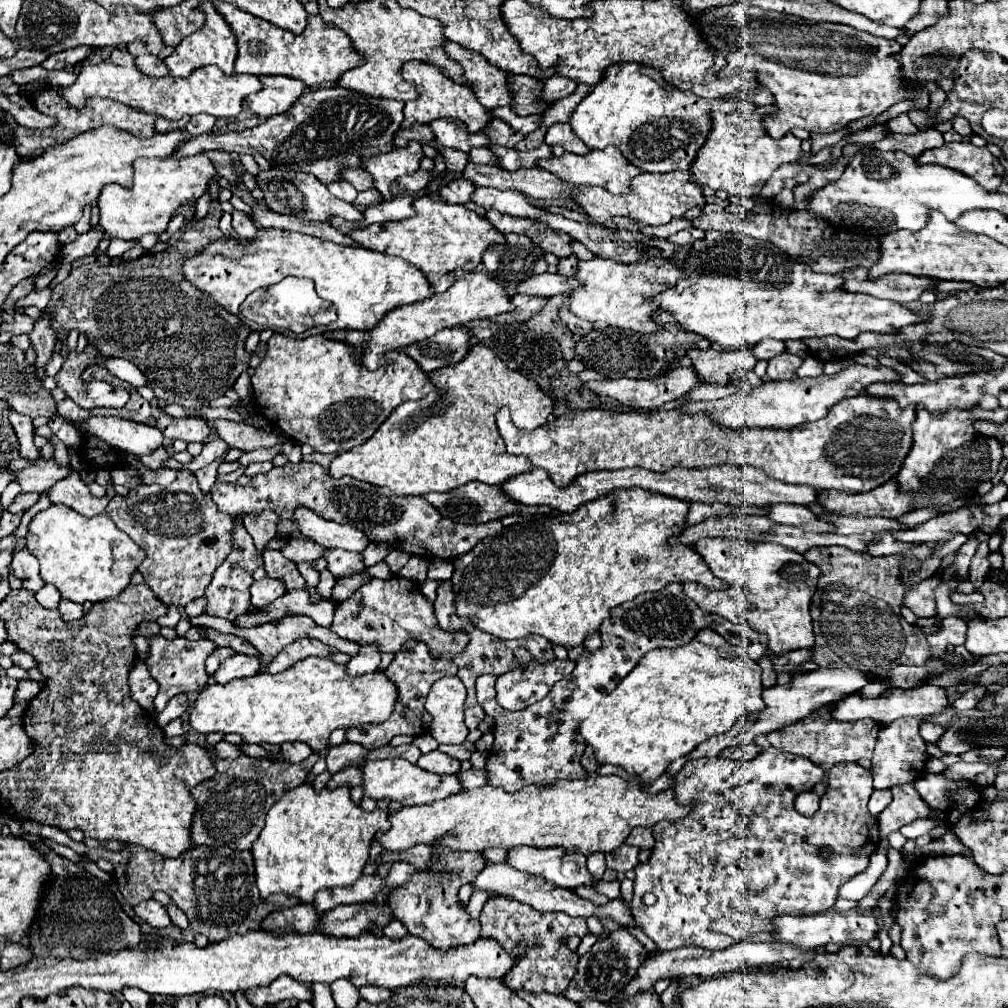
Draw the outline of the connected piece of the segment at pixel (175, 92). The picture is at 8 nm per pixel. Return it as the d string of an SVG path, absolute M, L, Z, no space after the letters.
M114 50L108 58L100 54L92 54L84 58L80 74L72 86L60 86L60 96L72 104L74 108L84 108L86 102L94 96L98 98L112 98L120 104L126 104L130 108L142 108L144 112L154 112L168 120L180 120L184 114L194 116L200 112L212 114L216 118L230 118L238 116L242 110L242 100L258 92L262 84L256 76L250 74L230 74L226 76L216 66L204 66L196 68L188 78L148 78L146 74L140 74L136 70L136 62L128 50Z

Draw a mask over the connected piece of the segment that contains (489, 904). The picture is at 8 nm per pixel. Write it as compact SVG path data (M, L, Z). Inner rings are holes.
M492 896L486 900L480 914L480 924L480 936L498 940L506 946L508 954L516 958L516 964L512 972L504 976L504 982L508 982L508 986L514 990L526 990L530 994L564 994L568 982L576 974L576 962L579 960L577 952L568 948L568 940L572 936L584 938L590 932L584 918L572 918L560 912L538 912L502 896Z

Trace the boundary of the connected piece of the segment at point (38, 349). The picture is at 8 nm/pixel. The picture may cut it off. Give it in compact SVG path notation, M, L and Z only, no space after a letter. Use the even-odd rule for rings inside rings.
M40 316L32 334L30 334L30 342L32 342L32 348L36 352L36 360L34 360L34 366L36 366L36 376L44 378L46 372L44 372L44 366L48 364L48 360L52 360L52 354L54 354L54 344L56 344L56 334L54 330L50 328L50 322L46 316Z

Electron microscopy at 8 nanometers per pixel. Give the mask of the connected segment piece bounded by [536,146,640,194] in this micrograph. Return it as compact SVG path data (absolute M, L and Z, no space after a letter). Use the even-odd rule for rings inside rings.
M608 146L604 150L590 150L584 156L578 154L570 154L564 152L560 158L548 158L544 162L536 162L536 166L550 170L552 174L574 182L574 184L598 184L598 186L606 186L612 194L626 194L630 188L630 178L634 178L636 174L640 174L640 170L636 166L632 166L630 162L626 162L626 158L620 154L620 150L616 146Z

